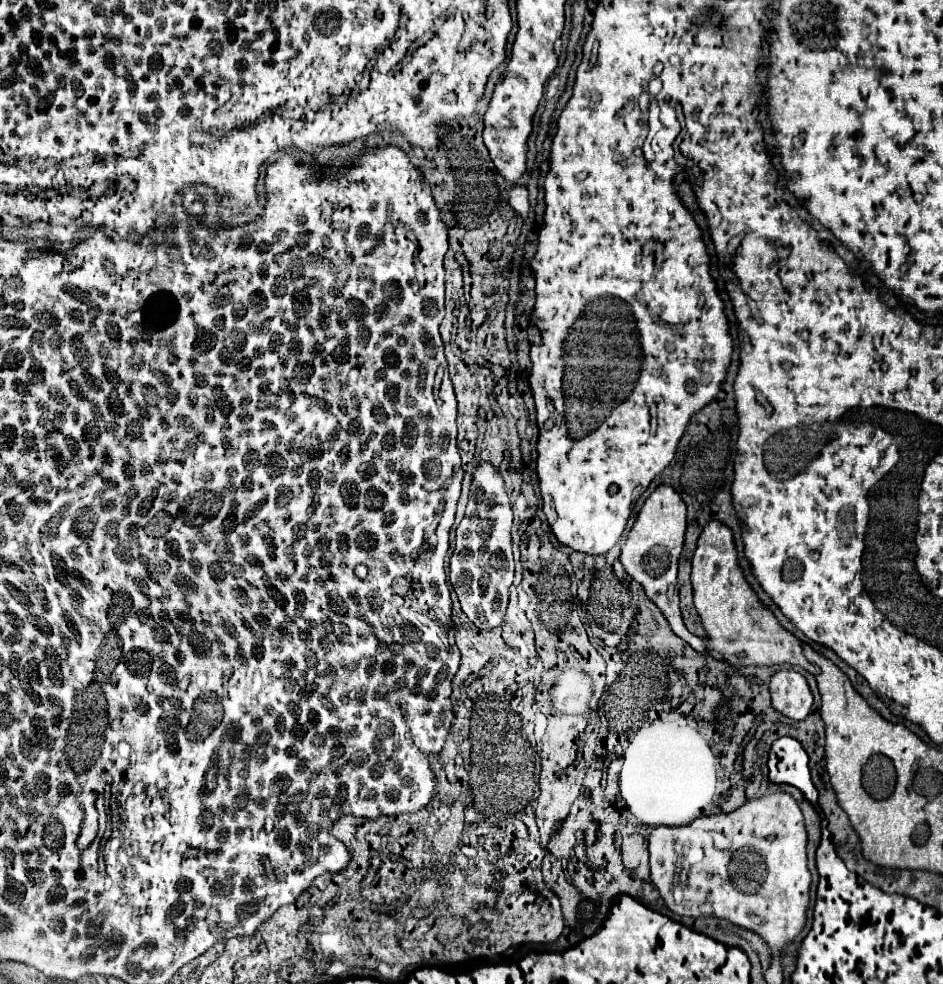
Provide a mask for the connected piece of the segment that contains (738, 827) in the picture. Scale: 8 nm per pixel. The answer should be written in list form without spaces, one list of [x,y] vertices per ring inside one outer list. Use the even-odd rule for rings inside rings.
[[[788,793],[746,801],[732,813],[706,815],[682,827],[656,827],[648,841],[652,883],[658,887],[666,907],[678,915],[714,915],[732,925],[760,935],[774,957],[782,955],[788,943],[804,929],[810,871],[806,865],[806,829],[798,803]]]

